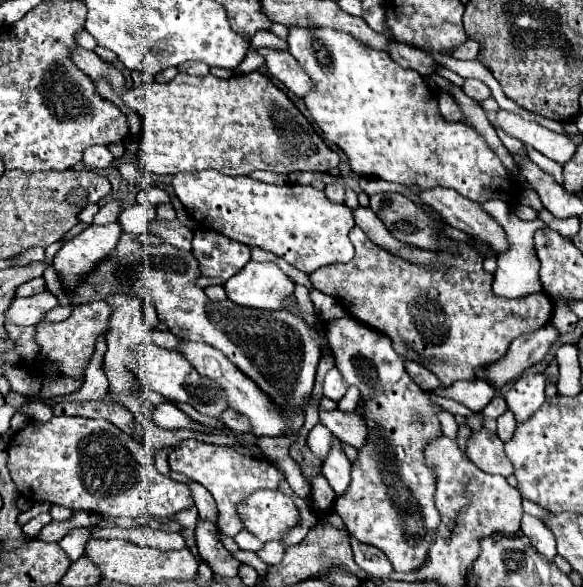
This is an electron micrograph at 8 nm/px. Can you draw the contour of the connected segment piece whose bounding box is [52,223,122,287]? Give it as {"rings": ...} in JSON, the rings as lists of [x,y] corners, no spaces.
{"rings":[[[90,225],[84,233],[78,237],[66,241],[66,245],[56,253],[52,259],[58,273],[64,277],[66,287],[76,287],[86,279],[86,273],[90,273],[102,259],[110,255],[110,251],[120,241],[120,225]]]}

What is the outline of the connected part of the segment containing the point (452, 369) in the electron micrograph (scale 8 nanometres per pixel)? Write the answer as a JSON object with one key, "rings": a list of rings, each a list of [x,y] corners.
{"rings":[[[354,227],[350,233],[350,241],[356,247],[356,255],[352,261],[344,265],[326,265],[310,275],[314,287],[326,295],[332,295],[340,303],[344,303],[346,311],[362,321],[368,327],[388,335],[394,341],[396,351],[416,351],[422,357],[422,365],[428,367],[444,387],[452,385],[458,379],[476,379],[474,369],[490,365],[498,361],[508,351],[512,339],[522,333],[532,333],[548,323],[552,317],[552,301],[546,293],[532,293],[528,297],[518,299],[502,299],[492,293],[492,275],[482,267],[482,255],[474,251],[470,245],[454,241],[456,255],[446,249],[438,249],[438,267],[416,265],[400,255],[388,253],[372,243],[360,227]]]}

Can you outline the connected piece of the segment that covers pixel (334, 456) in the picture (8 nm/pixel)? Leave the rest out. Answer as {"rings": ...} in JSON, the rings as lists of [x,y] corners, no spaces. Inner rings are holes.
{"rings":[[[332,437],[330,451],[328,451],[326,459],[324,459],[322,473],[328,479],[330,487],[334,489],[334,495],[336,497],[340,497],[342,493],[346,493],[346,489],[350,485],[350,469],[352,469],[352,463],[344,455],[340,439],[338,437]]]}

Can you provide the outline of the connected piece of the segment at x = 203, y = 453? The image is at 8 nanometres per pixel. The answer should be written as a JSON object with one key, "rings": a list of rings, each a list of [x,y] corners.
{"rings":[[[186,439],[178,447],[174,447],[168,453],[168,465],[172,471],[190,475],[194,481],[198,481],[212,493],[220,511],[218,529],[228,537],[234,537],[242,529],[242,521],[236,515],[236,505],[256,489],[278,489],[278,483],[284,479],[284,475],[268,461],[250,459],[240,455],[234,447],[212,445],[200,439]]]}

